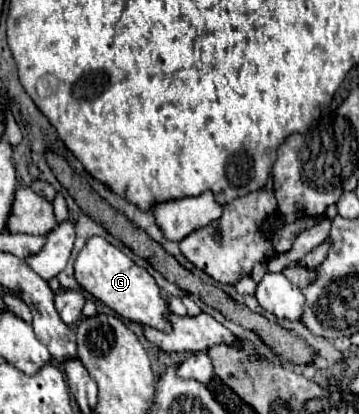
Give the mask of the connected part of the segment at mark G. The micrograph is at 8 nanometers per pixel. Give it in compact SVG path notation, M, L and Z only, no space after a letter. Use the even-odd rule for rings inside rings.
M91 237L85 243L75 259L75 279L87 293L103 301L123 319L135 321L139 325L149 325L159 331L171 331L171 321L167 319L167 301L155 279L145 269L137 267L129 257L125 257L117 247L107 243L103 237Z

